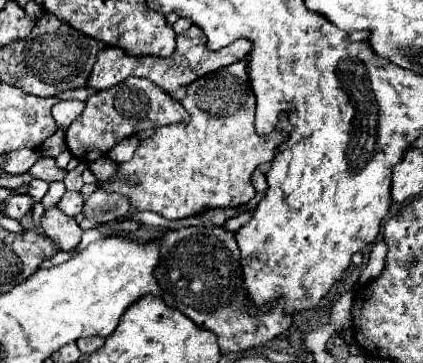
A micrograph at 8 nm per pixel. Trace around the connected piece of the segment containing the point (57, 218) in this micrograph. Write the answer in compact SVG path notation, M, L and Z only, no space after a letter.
M58 207L46 209L42 217L42 227L44 227L44 233L60 247L60 251L74 253L82 237L82 229L78 227L74 217L64 215Z

